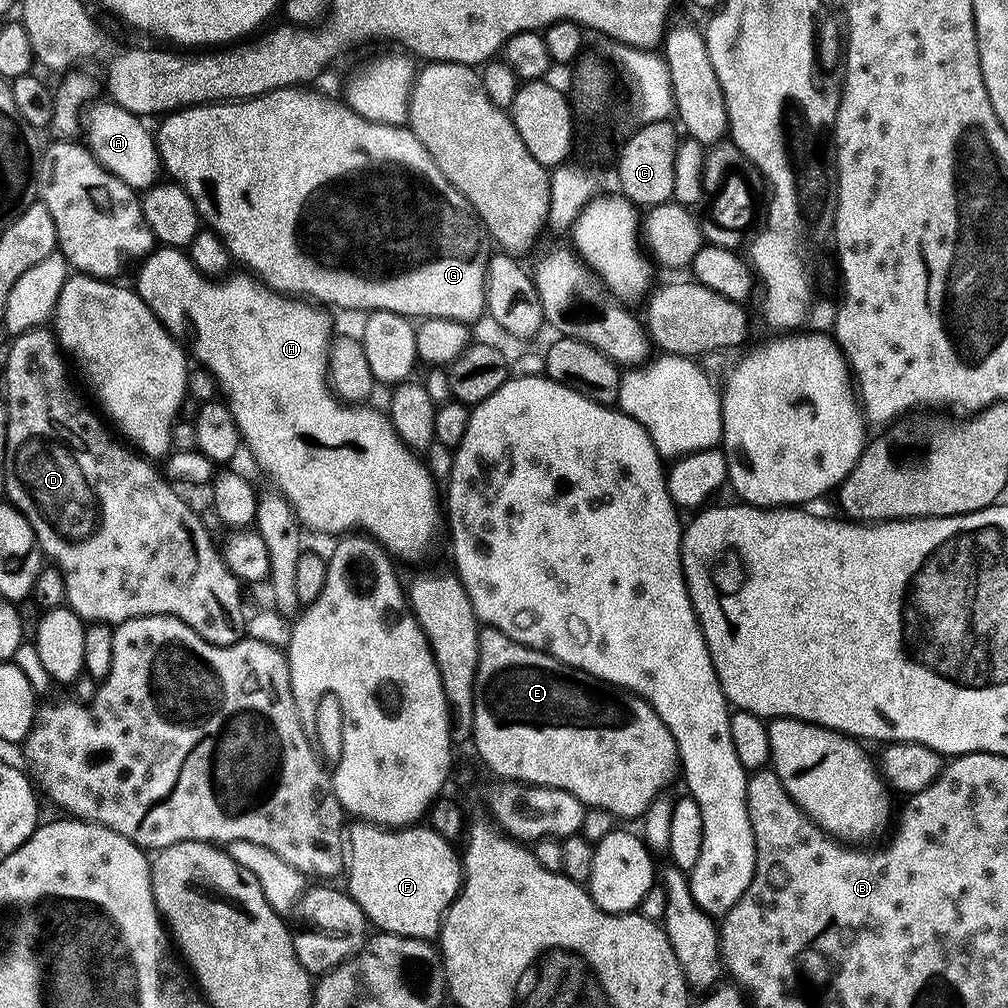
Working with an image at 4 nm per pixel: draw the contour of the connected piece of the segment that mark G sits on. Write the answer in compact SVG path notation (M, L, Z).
M308 86L279 88L261 96L252 96L249 100L193 104L167 113L159 121L160 129L157 127L154 132L163 171L167 175L169 172L172 175L169 177L186 190L196 211L200 213L201 221L220 236L231 259L249 264L253 269L248 268L275 292L295 294L300 298L308 297L325 305L337 304L340 308L394 311L409 318L437 316L473 322L480 315L483 317L486 312L484 283L490 252L489 249L484 249L486 232L480 219L476 217L476 211L472 209L472 203L450 183L442 170L438 170L434 158L430 158L426 146L418 142L411 128L370 122L348 107L347 103L340 101L339 104L320 92L311 92L312 90Z

